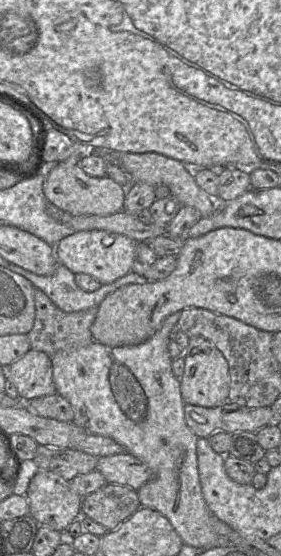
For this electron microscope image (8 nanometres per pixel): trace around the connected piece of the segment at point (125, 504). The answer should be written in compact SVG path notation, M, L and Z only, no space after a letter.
M108 483L82 499L81 514L113 531L140 507L137 490Z

